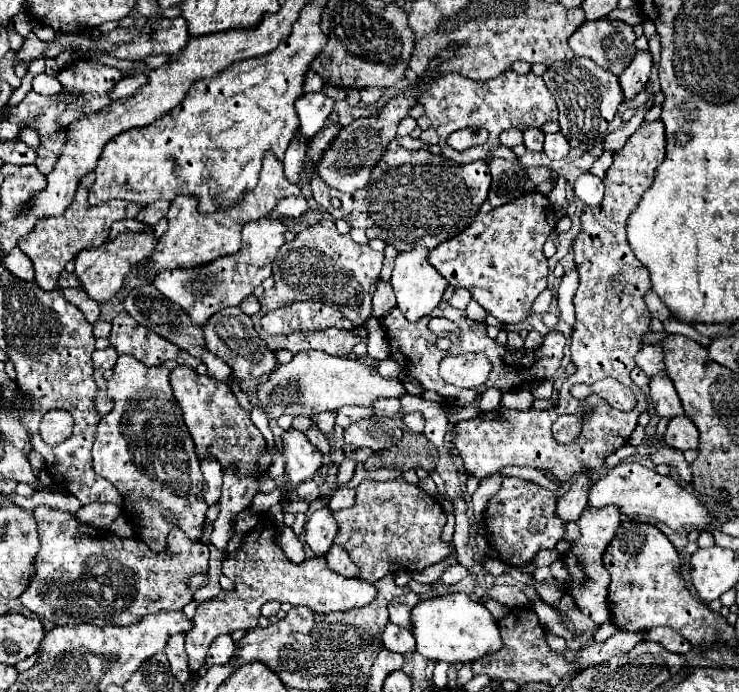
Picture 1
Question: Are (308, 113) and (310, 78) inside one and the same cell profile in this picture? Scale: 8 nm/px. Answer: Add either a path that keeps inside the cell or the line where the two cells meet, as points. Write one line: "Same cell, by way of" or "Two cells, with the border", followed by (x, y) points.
Two cells, with the border (304, 94), (322, 92)

